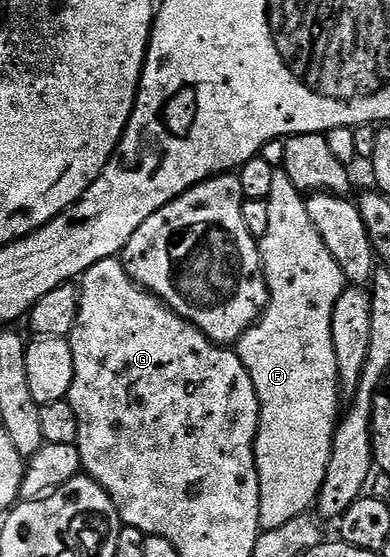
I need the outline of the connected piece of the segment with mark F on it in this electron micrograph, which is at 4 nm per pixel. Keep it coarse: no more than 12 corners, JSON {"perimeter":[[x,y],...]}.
{"perimeter":[[274,175],[269,305],[235,351],[259,398],[259,522],[316,505],[347,281]]}

